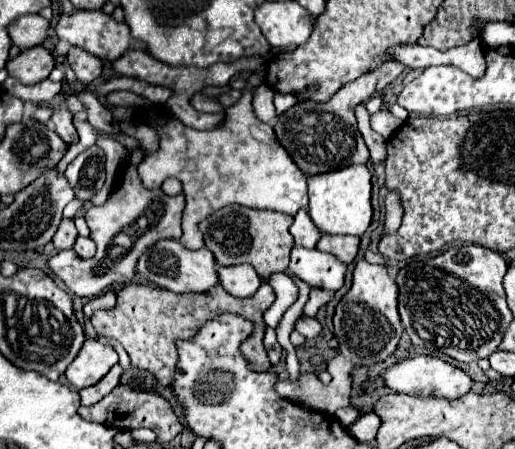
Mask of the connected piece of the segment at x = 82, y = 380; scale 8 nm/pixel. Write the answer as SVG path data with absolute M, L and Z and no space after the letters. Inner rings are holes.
M87 339L79 355L67 367L65 377L75 389L85 389L99 383L115 363L117 353L111 345L105 345L97 339Z

